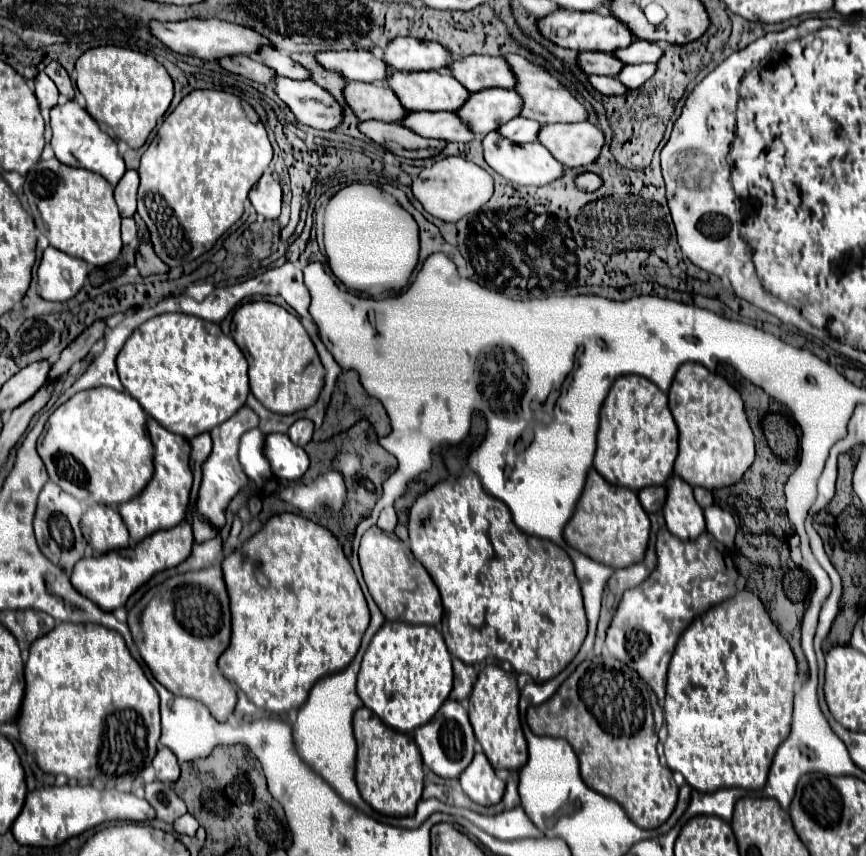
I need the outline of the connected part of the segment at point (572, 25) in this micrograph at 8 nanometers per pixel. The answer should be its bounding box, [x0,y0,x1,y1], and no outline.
[538,11,634,53]

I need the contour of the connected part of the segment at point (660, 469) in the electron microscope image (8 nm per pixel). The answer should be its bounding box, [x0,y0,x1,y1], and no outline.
[594,375,678,491]

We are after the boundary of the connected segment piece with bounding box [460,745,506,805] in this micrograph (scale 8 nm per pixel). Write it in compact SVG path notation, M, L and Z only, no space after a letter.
M480 745L476 747L474 761L460 775L460 785L464 793L480 805L496 805L502 801L506 783L494 773L494 767L486 759Z

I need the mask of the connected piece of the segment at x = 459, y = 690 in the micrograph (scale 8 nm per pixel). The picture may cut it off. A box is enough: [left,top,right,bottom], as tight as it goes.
[450,657,478,701]

